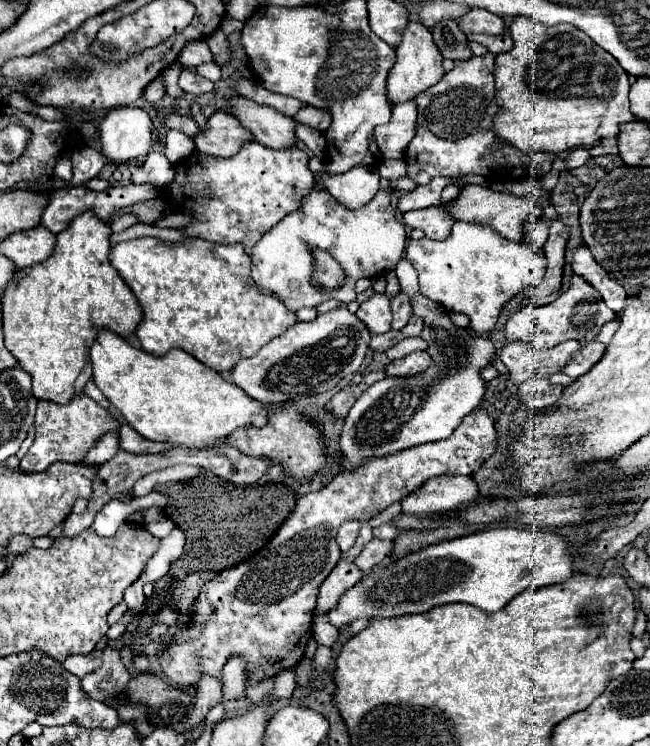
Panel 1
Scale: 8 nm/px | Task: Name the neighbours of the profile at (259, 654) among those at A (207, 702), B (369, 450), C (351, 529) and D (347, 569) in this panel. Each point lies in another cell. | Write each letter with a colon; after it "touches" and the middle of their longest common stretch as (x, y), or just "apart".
A: touches (207, 673)
B: touches (413, 446)
C: touches (338, 529)
D: touches (321, 584)

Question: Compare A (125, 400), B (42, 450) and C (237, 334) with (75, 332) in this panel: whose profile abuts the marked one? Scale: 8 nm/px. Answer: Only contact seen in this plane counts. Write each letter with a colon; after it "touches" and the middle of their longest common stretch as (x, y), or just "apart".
A: touches (93, 342)
B: touches (60, 403)
C: touches (129, 287)

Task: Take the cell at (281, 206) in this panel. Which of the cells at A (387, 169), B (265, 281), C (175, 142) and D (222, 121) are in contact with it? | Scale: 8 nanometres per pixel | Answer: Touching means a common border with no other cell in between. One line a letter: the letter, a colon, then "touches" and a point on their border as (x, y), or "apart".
A: apart
B: touches (281, 219)
C: touches (184, 157)
D: touches (223, 157)

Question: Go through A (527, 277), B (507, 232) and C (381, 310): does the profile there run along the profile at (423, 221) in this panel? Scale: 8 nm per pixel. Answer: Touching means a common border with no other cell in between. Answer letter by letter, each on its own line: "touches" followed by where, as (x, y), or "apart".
A: touches (442, 239)
B: touches (447, 213)
C: apart

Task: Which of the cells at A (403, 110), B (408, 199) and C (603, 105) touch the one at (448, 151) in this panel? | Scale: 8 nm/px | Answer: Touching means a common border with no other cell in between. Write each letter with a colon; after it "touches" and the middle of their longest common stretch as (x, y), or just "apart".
A: touches (415, 128)
B: touches (436, 177)
C: touches (499, 111)

